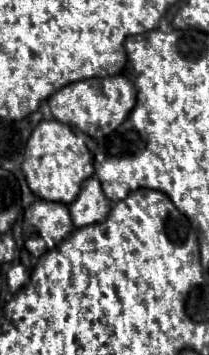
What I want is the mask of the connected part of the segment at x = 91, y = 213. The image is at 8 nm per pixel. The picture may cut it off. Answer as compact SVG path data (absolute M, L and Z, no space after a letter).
M91 176L81 184L81 192L73 204L69 204L69 212L73 218L73 224L77 228L97 224L107 218L111 210L111 202L105 198L101 190L101 182Z

